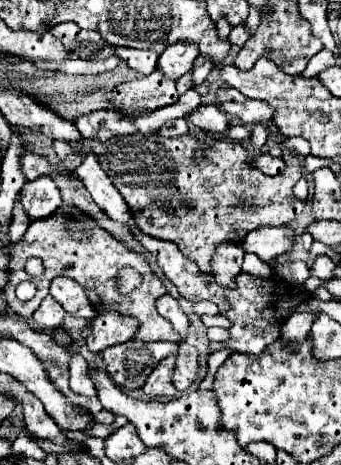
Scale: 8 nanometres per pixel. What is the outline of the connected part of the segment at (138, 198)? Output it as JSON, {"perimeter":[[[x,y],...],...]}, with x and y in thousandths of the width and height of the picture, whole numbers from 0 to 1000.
{"perimeter":[[[340,288],[311,305],[293,305],[282,297],[240,297],[229,310],[164,301],[158,323],[170,327],[170,340],[199,366],[223,366],[240,340],[258,327],[270,327],[287,340],[299,366],[317,374],[317,383],[340,383],[340,404],[375,434],[393,477],[411,486],[411,495],[422,495],[422,503],[440,503],[452,512],[510,520],[534,538],[534,546],[563,555],[604,589],[628,589],[622,551],[639,525],[663,525],[663,520],[710,525],[710,516],[733,495],[768,482],[792,482],[792,486],[850,482],[891,452],[891,434],[856,417],[856,400],[886,378],[886,348],[865,327],[830,325],[824,338],[839,359],[809,383],[798,383],[727,357],[727,327],[716,314],[674,310],[663,301],[639,301],[622,314],[622,331],[563,344],[563,353],[499,348],[499,297],[481,297],[469,288]]]}

